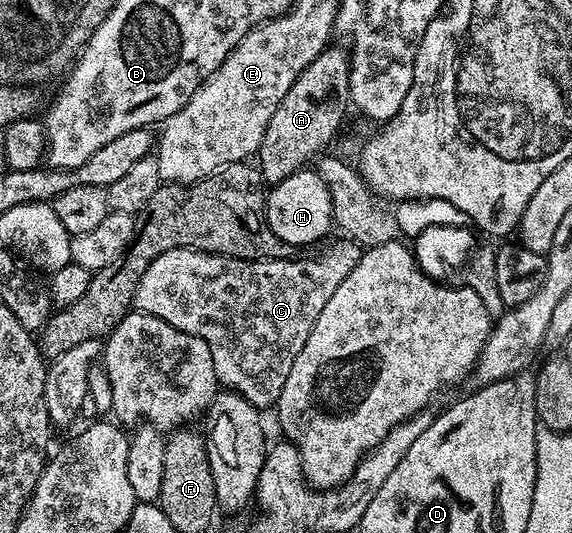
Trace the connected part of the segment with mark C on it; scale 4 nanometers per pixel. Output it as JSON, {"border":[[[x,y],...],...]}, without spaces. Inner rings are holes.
{"border":[[[346,236],[338,240],[340,242],[321,251],[316,258],[292,256],[246,262],[244,258],[226,258],[206,254],[204,250],[161,252],[141,275],[133,306],[140,314],[152,314],[165,320],[165,324],[173,324],[173,328],[181,328],[181,332],[189,332],[189,336],[205,340],[209,352],[213,352],[213,368],[219,386],[235,391],[263,412],[266,406],[274,407],[278,403],[281,388],[285,388],[285,380],[289,380],[293,360],[297,360],[297,352],[305,348],[305,340],[309,340],[309,332],[313,332],[321,308],[329,304],[329,296],[337,292],[341,280],[359,263],[359,243]]]}

